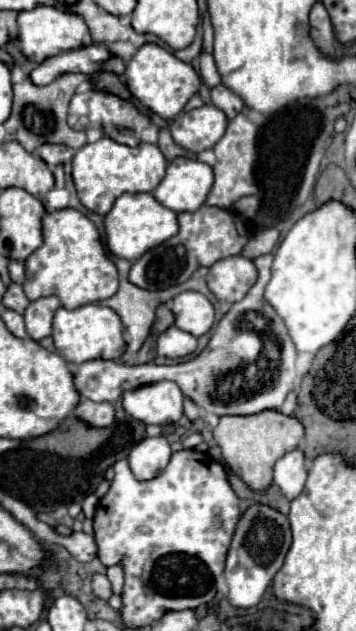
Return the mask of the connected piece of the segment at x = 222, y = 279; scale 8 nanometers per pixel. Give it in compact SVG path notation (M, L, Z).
M243 255L227 257L209 267L207 285L219 301L237 303L255 285L257 269L251 259Z

